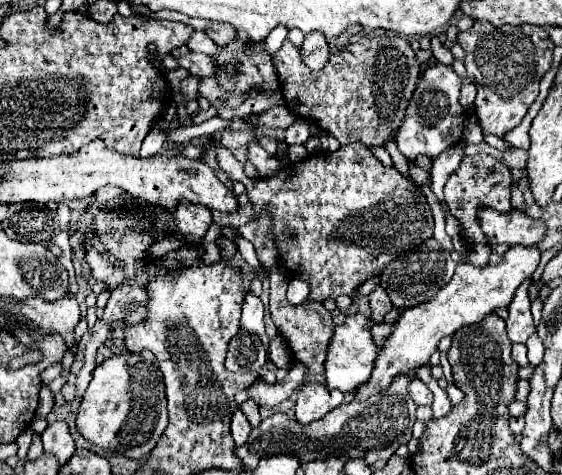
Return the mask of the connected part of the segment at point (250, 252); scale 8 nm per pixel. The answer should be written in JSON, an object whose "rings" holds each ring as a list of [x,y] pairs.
{"rings":[[[237,236],[237,238],[235,238],[235,242],[237,242],[237,248],[239,248],[241,256],[243,256],[249,264],[261,264],[261,262],[259,262],[259,258],[255,256],[255,248],[253,248],[253,244],[251,244],[249,240],[245,240],[243,236]]]}

